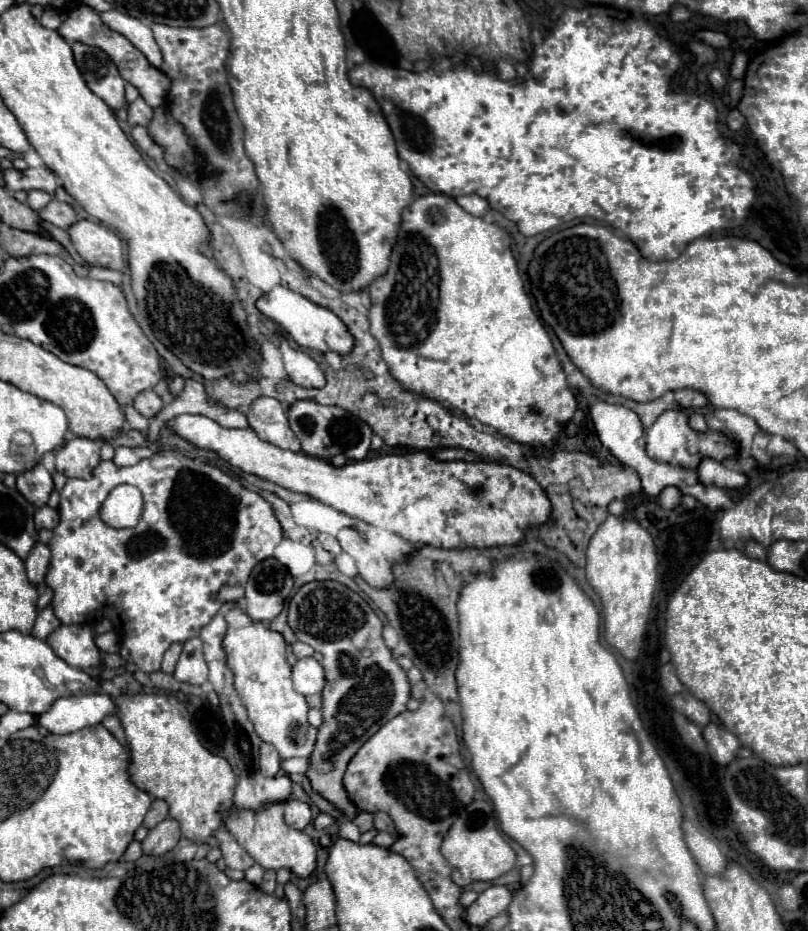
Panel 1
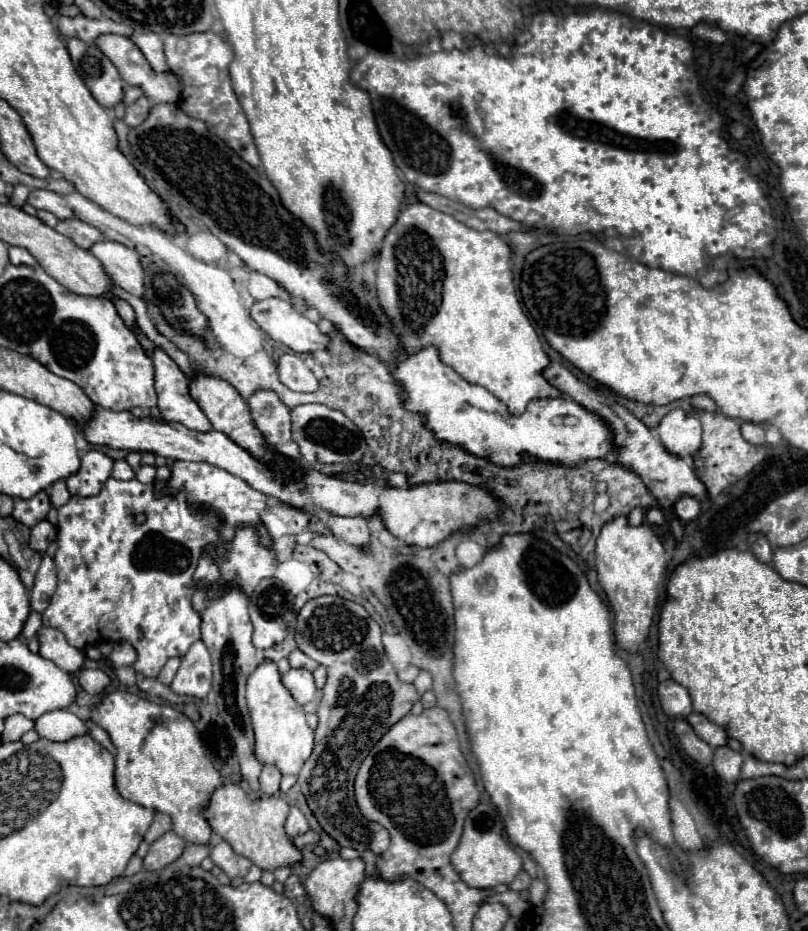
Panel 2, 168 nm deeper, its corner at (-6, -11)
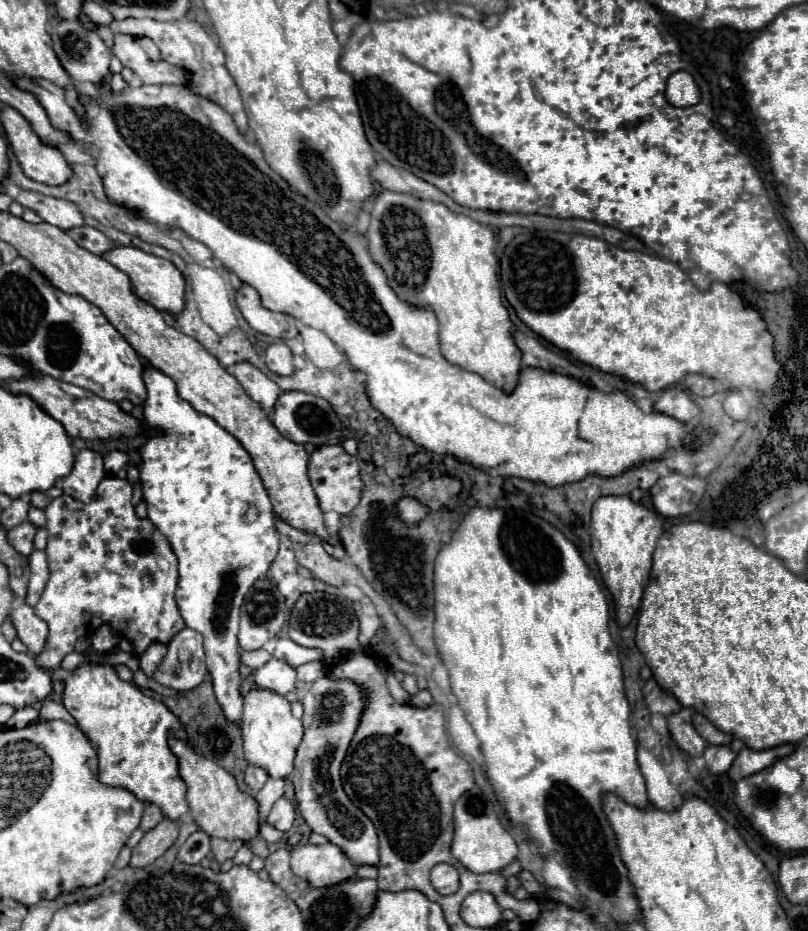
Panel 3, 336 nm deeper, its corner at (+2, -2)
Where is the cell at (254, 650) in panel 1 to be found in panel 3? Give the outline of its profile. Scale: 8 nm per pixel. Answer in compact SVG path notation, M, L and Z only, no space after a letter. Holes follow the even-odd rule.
M251 689L243 699L243 725L241 725L241 731L243 731L243 753L245 753L245 759L251 765L263 767L271 777L287 777L293 771L295 751L297 751L297 747L303 739L303 725L301 725L301 719L293 717L291 705L283 695L279 695L275 691L269 691L269 689Z

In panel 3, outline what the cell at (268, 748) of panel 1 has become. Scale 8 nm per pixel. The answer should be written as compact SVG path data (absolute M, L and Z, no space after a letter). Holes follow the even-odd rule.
M249 765L247 771L245 771L245 783L249 785L251 791L259 791L265 785L267 779L269 779L269 773L265 769L261 769L261 767Z

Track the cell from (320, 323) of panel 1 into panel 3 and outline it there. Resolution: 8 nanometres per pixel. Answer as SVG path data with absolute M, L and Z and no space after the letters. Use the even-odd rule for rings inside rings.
M243 285L237 291L237 307L241 309L247 323L263 335L277 337L277 339L293 339L297 337L297 323L287 313L275 313L265 309L261 303L259 293L251 285Z

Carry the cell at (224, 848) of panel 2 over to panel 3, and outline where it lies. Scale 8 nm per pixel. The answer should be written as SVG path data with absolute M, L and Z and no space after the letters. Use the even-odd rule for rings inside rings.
M213 837L211 839L211 853L213 853L213 857L215 857L217 863L223 863L227 859L233 859L235 853L237 853L237 849L241 845L243 845L241 841L225 841L225 839Z

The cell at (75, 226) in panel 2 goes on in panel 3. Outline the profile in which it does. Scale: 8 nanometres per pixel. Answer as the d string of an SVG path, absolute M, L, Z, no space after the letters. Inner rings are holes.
M81 225L81 227L73 227L67 231L67 235L77 243L81 245L83 249L95 253L95 255L101 255L105 253L107 249L113 249L113 241L109 241L99 229L95 227L89 227L89 225Z

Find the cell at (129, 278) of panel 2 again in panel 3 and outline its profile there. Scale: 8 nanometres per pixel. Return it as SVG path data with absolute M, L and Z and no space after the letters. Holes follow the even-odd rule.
M115 245L111 251L105 251L101 257L105 261L113 263L119 271L129 275L133 293L139 299L143 299L145 303L149 303L149 305L157 307L159 311L165 311L165 313L179 313L183 309L185 281L183 281L183 275L177 271L177 267L173 263L169 263L167 259L145 253L133 245Z

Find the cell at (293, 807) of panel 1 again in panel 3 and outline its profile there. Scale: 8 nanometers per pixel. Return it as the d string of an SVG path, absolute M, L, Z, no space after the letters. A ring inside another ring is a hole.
M285 797L277 799L273 809L271 809L271 813L267 815L267 823L277 827L279 831L289 831L293 821L295 821L295 807L293 807L293 803L289 799L285 799Z

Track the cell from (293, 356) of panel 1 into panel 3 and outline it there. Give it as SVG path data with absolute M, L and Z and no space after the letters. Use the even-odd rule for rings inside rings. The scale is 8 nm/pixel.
M273 343L265 351L265 363L275 375L293 375L293 353L285 343Z

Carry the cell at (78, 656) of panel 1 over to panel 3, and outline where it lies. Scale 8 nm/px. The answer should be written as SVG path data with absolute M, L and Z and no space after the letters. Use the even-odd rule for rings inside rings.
M25 603L15 605L15 609L11 611L11 619L17 629L17 637L27 645L27 649L33 655L39 655L49 637L47 623L43 619L39 619L37 615L33 615L33 609Z

